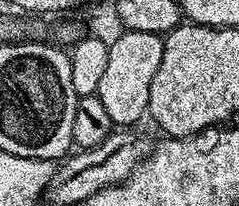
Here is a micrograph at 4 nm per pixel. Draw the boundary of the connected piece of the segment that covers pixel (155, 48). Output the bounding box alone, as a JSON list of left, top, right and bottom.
[97,31,164,129]

